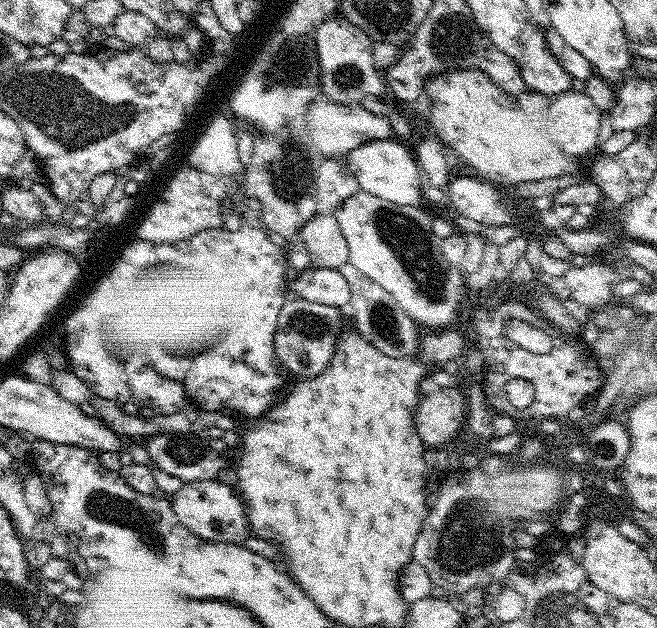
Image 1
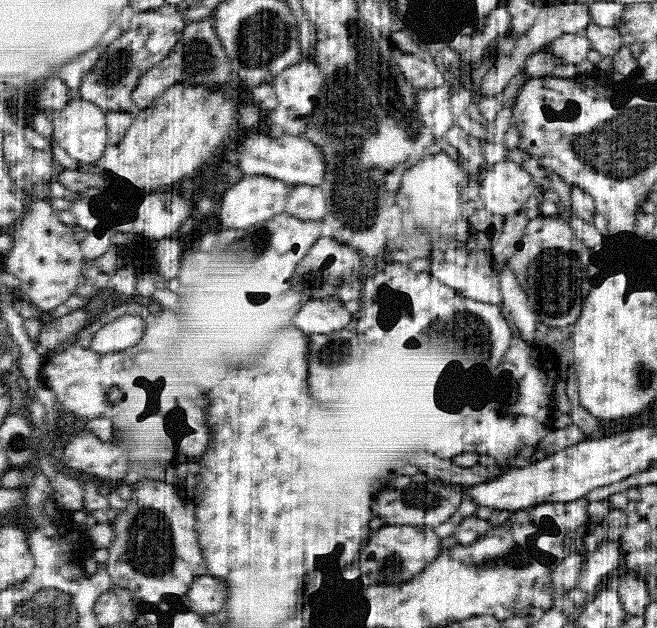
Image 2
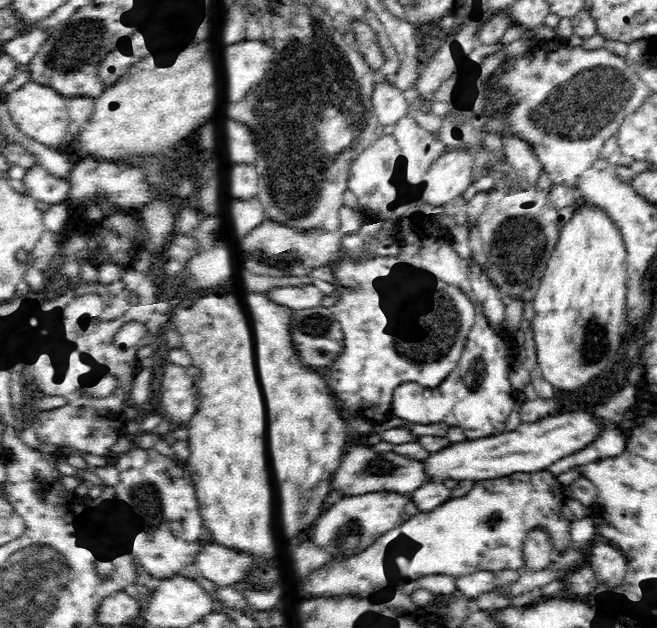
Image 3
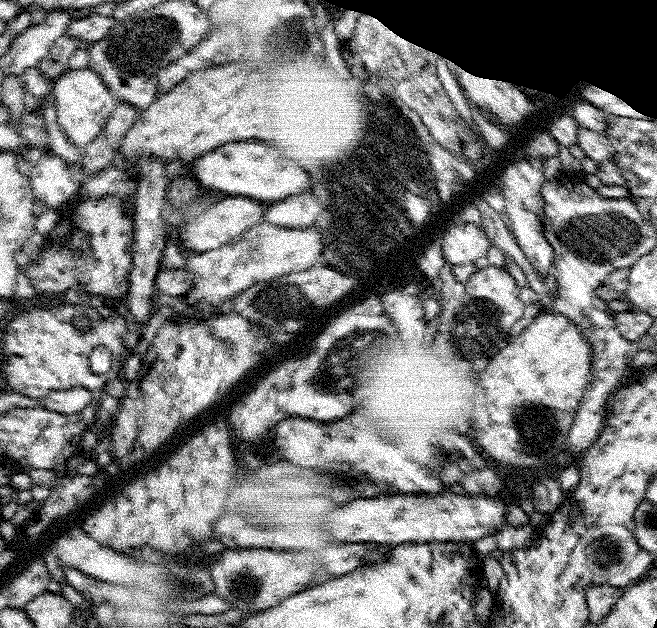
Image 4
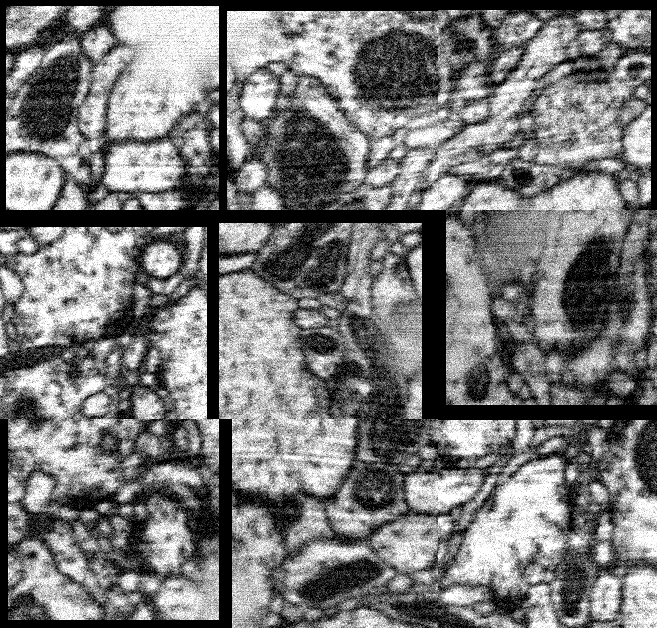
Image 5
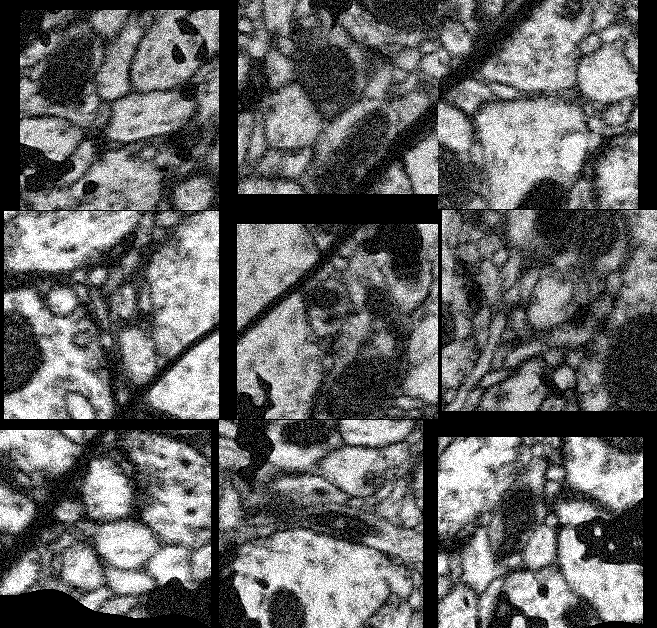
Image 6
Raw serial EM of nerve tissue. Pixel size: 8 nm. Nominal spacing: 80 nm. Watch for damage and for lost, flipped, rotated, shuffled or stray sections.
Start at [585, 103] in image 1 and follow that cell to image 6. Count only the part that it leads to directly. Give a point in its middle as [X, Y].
[44, 143]

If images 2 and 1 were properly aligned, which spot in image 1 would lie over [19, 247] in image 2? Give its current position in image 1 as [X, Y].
[630, 255]

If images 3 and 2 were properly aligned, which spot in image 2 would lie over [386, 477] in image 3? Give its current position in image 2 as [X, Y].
[416, 511]

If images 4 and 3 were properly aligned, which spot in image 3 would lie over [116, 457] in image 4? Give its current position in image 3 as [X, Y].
[177, 420]

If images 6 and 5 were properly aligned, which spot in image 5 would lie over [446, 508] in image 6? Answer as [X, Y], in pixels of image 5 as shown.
[499, 567]

